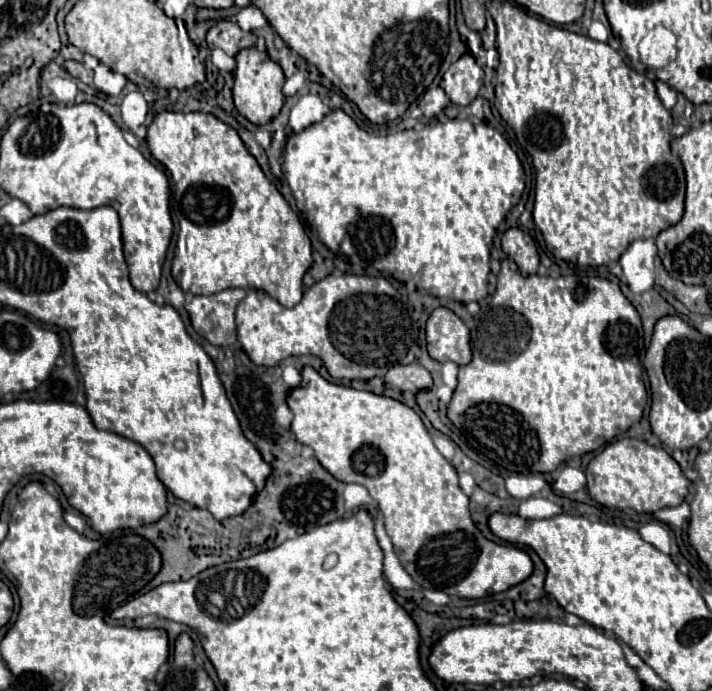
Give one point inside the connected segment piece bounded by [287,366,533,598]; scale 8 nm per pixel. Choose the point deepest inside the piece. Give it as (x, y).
(375, 441)

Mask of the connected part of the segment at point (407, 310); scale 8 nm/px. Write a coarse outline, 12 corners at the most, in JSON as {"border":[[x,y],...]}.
{"border":[[335,269],[283,308],[237,306],[259,366],[315,354],[335,380],[419,356],[407,294]]}

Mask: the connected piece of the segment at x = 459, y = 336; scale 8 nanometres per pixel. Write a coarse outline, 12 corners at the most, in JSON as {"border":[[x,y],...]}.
{"border":[[447,308],[427,320],[437,362],[471,362],[469,328]]}

